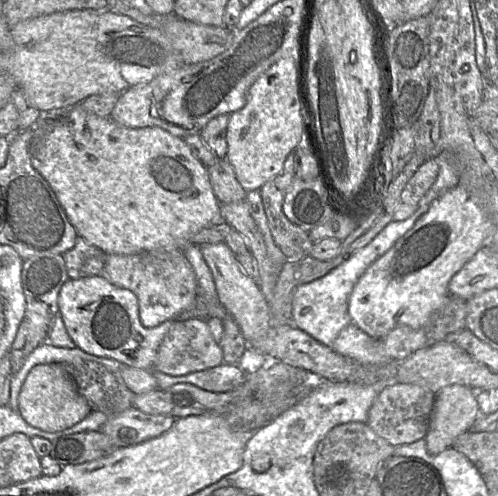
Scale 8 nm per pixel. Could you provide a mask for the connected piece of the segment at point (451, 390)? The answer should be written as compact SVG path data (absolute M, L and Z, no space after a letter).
M453 384L439 390L425 435L428 451L438 454L451 447L457 437L471 429L479 415L473 389Z

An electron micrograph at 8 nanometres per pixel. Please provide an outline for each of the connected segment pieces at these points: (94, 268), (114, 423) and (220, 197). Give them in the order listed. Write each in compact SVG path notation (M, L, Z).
M78 236L75 245L63 254L70 279L98 276L102 273L107 255L98 247Z
M130 407L111 415L100 430L116 447L129 447L156 438L167 432L176 418L170 415L147 414Z
M226 158L206 167L212 190L220 204L237 203L246 199L247 192L238 182L234 169Z

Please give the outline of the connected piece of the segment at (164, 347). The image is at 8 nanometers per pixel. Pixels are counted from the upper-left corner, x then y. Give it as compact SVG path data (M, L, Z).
M190 318L175 320L159 346L154 370L172 376L180 376L207 370L222 363L222 348L211 335L206 319Z

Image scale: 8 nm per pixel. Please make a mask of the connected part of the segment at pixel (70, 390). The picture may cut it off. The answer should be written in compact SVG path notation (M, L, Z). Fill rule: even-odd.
M51 363L37 365L30 370L19 393L17 410L29 425L46 432L58 432L83 420L91 412L91 407L78 392L74 381L63 365Z

